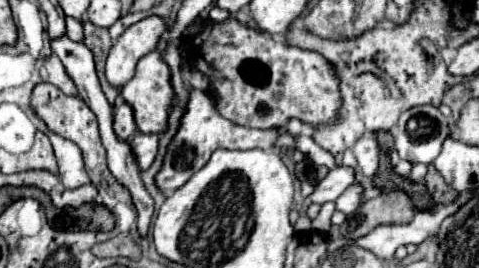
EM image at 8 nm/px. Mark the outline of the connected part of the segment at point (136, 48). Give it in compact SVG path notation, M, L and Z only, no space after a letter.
M148 16L122 32L122 36L114 42L108 60L106 60L106 78L112 86L122 86L130 76L134 76L134 68L138 60L150 54L164 32L168 30L166 18Z

